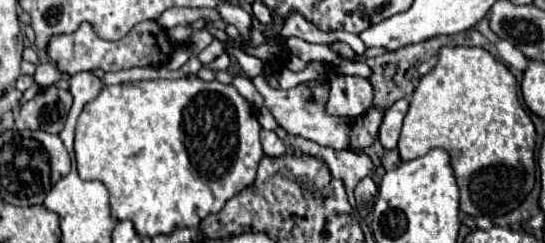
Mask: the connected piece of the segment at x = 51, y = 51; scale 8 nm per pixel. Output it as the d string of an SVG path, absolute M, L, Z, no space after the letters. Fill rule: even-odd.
M143 21L131 29L131 33L119 41L105 41L99 39L93 29L83 23L75 33L71 35L55 35L51 37L47 45L49 59L69 75L75 75L79 71L123 71L133 67L159 67L165 65L173 55L173 41L169 39L167 31L159 25L159 21Z

